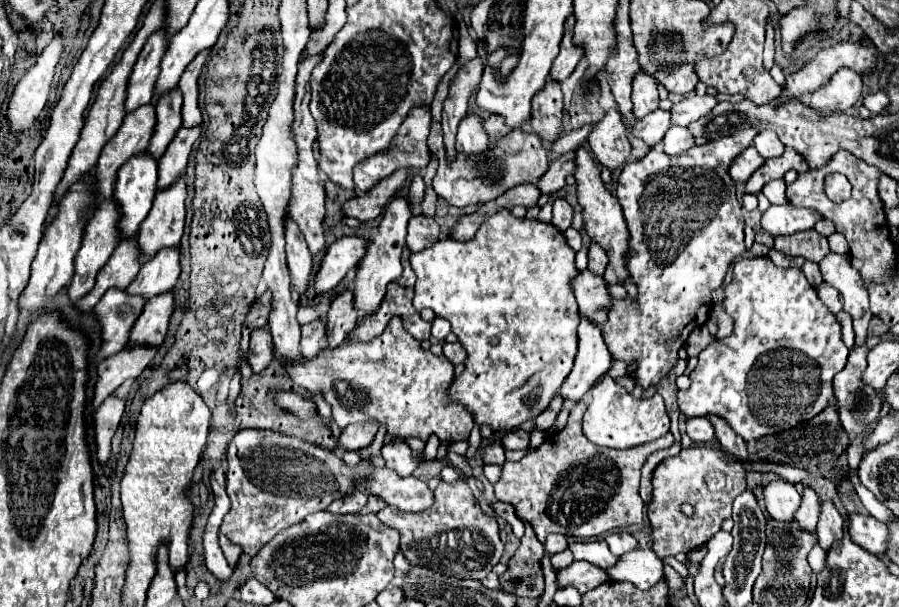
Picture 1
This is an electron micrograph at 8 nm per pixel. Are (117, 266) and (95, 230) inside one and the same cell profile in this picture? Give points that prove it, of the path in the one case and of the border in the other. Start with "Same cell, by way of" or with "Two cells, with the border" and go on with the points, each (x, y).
Two cells, with the border (75, 302), (86, 296), (95, 287), (97, 274), (109, 261), (113, 250), (117, 248), (121, 241)

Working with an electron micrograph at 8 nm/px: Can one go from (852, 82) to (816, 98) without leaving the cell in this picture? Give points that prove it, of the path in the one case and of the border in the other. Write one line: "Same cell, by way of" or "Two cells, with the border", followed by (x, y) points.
Same cell, by way of (832, 92)

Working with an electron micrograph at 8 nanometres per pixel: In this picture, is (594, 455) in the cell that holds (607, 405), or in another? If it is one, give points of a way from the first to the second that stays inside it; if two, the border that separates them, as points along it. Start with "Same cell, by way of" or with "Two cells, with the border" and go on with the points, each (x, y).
Two cells, with the border (587, 400), (587, 409), (582, 421), (582, 431), (587, 440), (590, 440), (597, 446), (614, 448), (615, 450), (626, 450), (638, 446)

